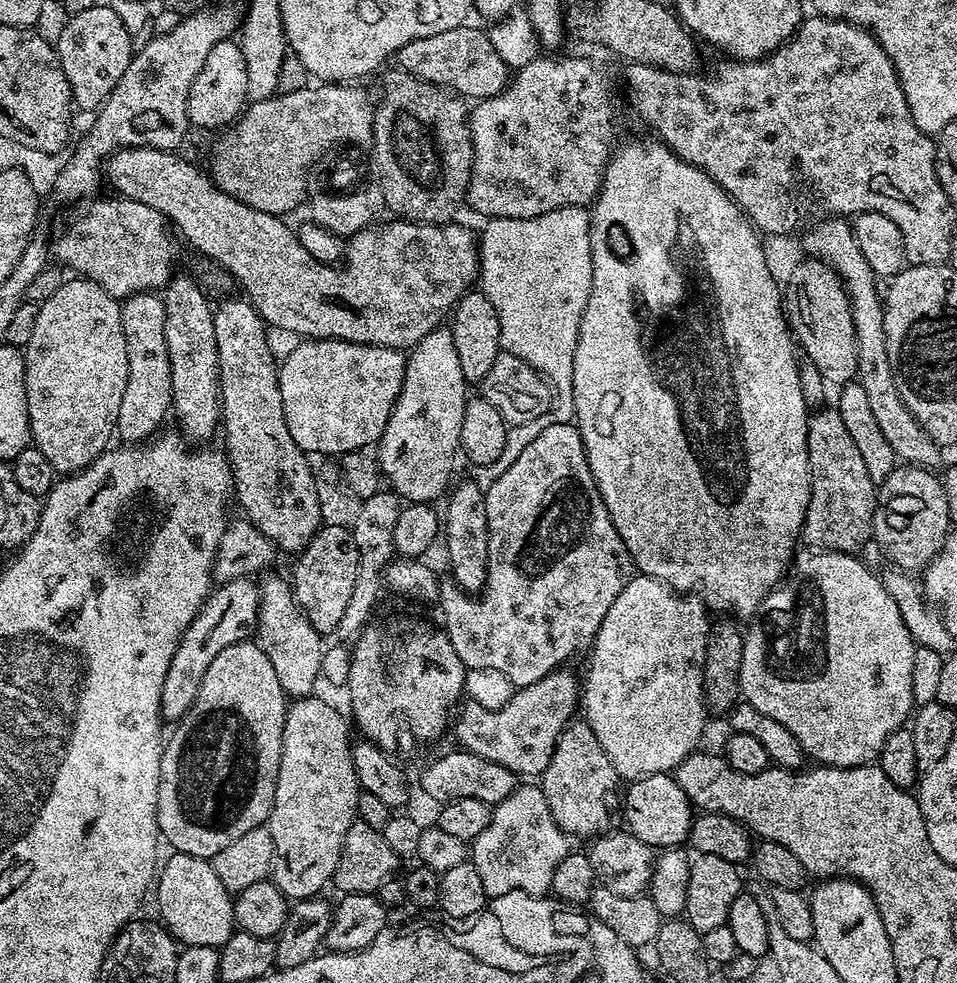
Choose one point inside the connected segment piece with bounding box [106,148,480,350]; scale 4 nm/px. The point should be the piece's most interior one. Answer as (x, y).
(398, 281)

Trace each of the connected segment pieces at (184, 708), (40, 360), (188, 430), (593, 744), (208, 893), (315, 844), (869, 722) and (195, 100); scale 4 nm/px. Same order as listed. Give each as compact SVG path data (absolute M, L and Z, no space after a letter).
M237 576L209 591L208 599L174 650L174 658L170 658L170 670L166 670L166 682L162 682L160 699L160 715L165 721L179 722L187 714L206 670L210 670L210 662L214 662L214 658L218 658L226 646L234 646L239 640L249 639L255 633L259 609L260 589L255 579Z
M68 278L36 309L34 334L22 349L26 370L26 406L32 444L46 454L50 466L54 466L58 474L75 474L89 468L100 455L109 451L113 443L118 406L122 406L122 393L126 391L128 377L126 334L122 334L120 305L121 301L106 294L106 290L94 281Z
M173 275L162 289L166 310L166 350L170 354L172 383L171 411L176 412L179 431L189 441L204 442L222 424L220 398L220 367L218 346L214 342L213 305L208 305L204 292L188 276Z
M583 718L573 719L556 739L550 766L546 766L542 777L542 787L546 802L550 802L550 814L554 814L554 822L569 837L602 836L613 831L615 824L612 823L621 815L620 776L614 766L610 766L610 758L606 758L598 738L594 738L594 730L590 730L588 721Z
M173 851L171 855L165 864L163 861L154 881L154 896L156 892L156 904L160 907L159 919L181 945L219 949L234 931L233 897L226 886L218 882L218 874L214 874L209 861L185 852Z
M319 695L301 696L287 705L282 730L282 762L278 770L278 786L274 790L274 806L268 815L266 827L274 838L271 881L282 890L289 901L315 897L324 887L329 887L338 858L342 854L342 842L346 842L346 830L357 819L356 803L362 791L354 762L353 741L348 740L350 724L332 704L319 700Z
M803 550L795 553L790 565L790 571L783 581L761 603L756 615L751 617L752 624L743 633L742 662L740 670L740 696L754 710L762 710L766 718L774 718L774 722L782 722L794 738L802 746L805 757L812 756L817 765L829 768L853 768L863 764L873 763L879 757L882 746L890 734L894 734L909 723L914 712L912 702L911 672L914 667L914 654L917 643L912 639L910 630L906 630L906 622L902 622L902 614L898 614L898 602L890 598L886 586L882 586L879 575L871 572L859 559L859 555L850 552L829 552L827 550Z
M229 38L218 42L218 46L214 46L214 50L210 50L210 55L206 57L202 70L198 70L198 78L194 78L194 86L190 86L189 125L193 129L227 129L244 112L249 100L246 54L242 54L240 45L235 39Z

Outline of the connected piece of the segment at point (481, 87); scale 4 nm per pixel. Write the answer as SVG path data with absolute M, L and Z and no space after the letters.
M465 22L454 30L430 34L430 38L414 38L414 42L406 42L406 46L395 53L394 60L410 75L439 84L461 98L473 96L473 101L476 102L488 100L508 87L510 69L495 52L489 33L484 28L471 28L470 25L471 23Z

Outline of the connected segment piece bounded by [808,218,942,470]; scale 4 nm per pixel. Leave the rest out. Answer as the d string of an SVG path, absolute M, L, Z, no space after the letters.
M824 218L821 224L808 236L808 248L813 257L825 262L844 281L848 297L852 299L852 317L858 342L858 366L856 380L866 390L870 411L882 429L886 442L890 442L890 450L894 450L897 461L905 464L918 464L922 468L935 469L940 460L941 445L934 443L922 430L918 418L910 414L906 402L898 394L898 386L894 382L894 370L890 370L890 354L886 354L886 326L884 325L884 301L882 288L879 288L878 277L870 270L870 262L866 262L862 250L858 250L858 242L852 233L852 225L844 218Z

